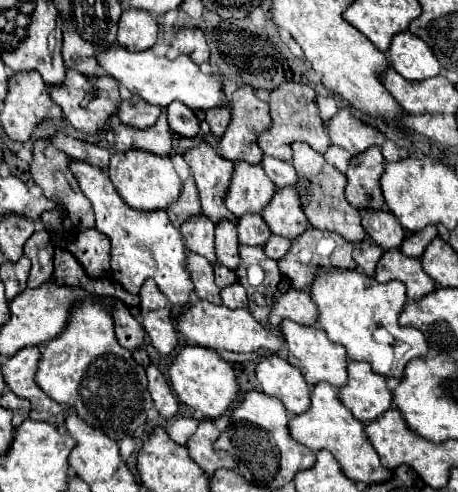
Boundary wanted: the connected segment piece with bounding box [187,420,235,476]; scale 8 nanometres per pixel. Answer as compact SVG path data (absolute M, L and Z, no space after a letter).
M203 420L199 422L197 432L191 436L187 448L191 458L211 476L215 470L219 468L229 468L235 470L235 458L225 452L225 450L217 450L215 448L215 440L219 438L219 430L215 428L215 424L211 420Z

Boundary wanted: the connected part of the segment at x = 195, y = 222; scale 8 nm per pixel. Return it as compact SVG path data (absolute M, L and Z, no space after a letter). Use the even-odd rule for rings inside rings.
M203 214L193 216L191 220L187 220L181 226L181 234L183 234L187 250L207 258L211 262L211 266L217 264L215 248L213 248L213 230L215 230L215 224L211 220L207 220L207 216L203 216Z

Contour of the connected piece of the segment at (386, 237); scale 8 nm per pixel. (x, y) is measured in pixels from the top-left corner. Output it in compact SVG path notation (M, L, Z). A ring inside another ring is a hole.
M365 210L361 216L363 216L363 228L367 236L375 240L375 244L379 244L383 250L401 246L405 232L399 226L399 222L395 220L395 216L391 216L391 212Z

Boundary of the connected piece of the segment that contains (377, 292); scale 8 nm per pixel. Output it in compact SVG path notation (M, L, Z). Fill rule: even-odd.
M319 268L319 276L311 286L311 298L319 308L319 326L327 336L347 348L349 360L365 360L377 374L403 378L407 362L429 352L429 344L419 330L399 326L399 314L407 304L405 286L399 280L379 284L357 270L325 272Z

